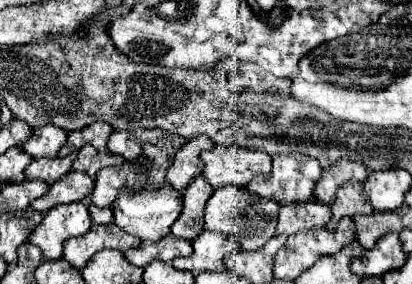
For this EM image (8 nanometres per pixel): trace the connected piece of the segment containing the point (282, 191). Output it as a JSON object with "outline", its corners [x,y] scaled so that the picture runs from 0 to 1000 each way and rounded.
{"outline":[[[728,535],[670,542],[660,606],[650,620],[612,627],[597,662],[694,725],[757,697],[757,655],[767,655],[777,613],[777,570],[757,549]]]}

